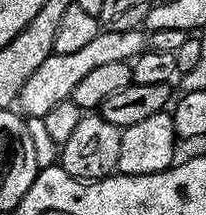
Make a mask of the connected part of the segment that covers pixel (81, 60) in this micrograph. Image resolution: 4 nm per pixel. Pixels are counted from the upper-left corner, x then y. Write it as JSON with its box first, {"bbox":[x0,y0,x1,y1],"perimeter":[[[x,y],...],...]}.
{"bbox":[16,28,147,118],"perimeter":[[[132,28],[122,32],[98,31],[97,36],[91,38],[87,46],[75,50],[75,54],[54,54],[47,58],[47,62],[42,62],[39,70],[35,70],[35,74],[31,74],[27,82],[23,82],[23,90],[17,95],[16,107],[26,117],[43,118],[47,110],[53,109],[59,102],[70,99],[78,82],[86,74],[91,74],[95,66],[107,66],[107,62],[132,62],[139,53],[146,51],[146,48],[147,36],[141,28]]]}

